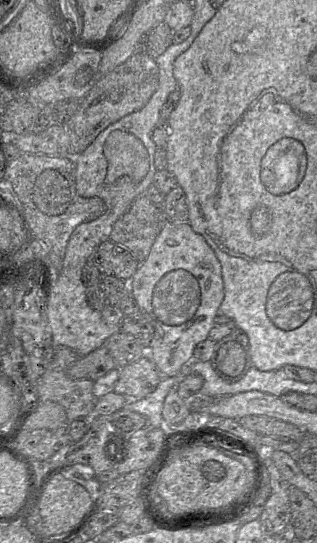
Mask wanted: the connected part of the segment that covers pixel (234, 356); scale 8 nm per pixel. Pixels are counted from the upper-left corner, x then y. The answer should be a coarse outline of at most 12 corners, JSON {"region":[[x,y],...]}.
{"region":[[247,334],[216,342],[211,365],[226,382],[253,367]]}

